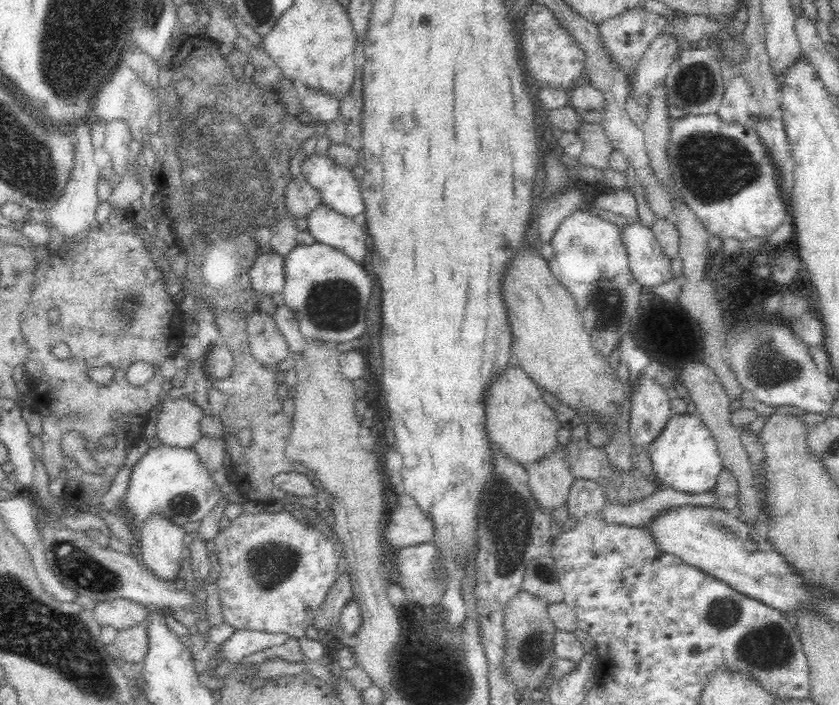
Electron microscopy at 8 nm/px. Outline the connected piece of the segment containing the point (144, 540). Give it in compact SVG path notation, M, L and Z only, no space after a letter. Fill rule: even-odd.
M150 514L144 524L142 530L138 534L138 545L136 547L136 555L144 567L148 567L159 579L163 581L173 581L184 576L181 568L180 558L182 556L184 529L170 522L168 518L164 518L161 514Z

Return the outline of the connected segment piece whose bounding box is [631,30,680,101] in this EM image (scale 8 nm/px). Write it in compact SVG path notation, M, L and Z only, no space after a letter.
M671 30L662 32L650 42L633 78L631 93L636 101L654 86L665 82L666 75L677 59L678 48L677 38Z

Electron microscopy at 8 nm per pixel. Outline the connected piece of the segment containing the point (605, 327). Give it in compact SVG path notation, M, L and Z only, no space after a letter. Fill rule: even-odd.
M578 209L567 216L556 229L550 239L553 255L547 260L554 279L574 298L577 310L584 318L583 326L588 332L592 347L606 359L610 353L618 351L625 333L632 333L635 338L640 334L639 322L633 318L638 316L643 287L632 277L628 253L620 235L618 225L597 215L593 216L587 210Z

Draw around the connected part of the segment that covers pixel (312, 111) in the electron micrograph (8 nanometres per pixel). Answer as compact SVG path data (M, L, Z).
M304 89L301 103L313 123L328 123L337 120L341 100L322 89Z

